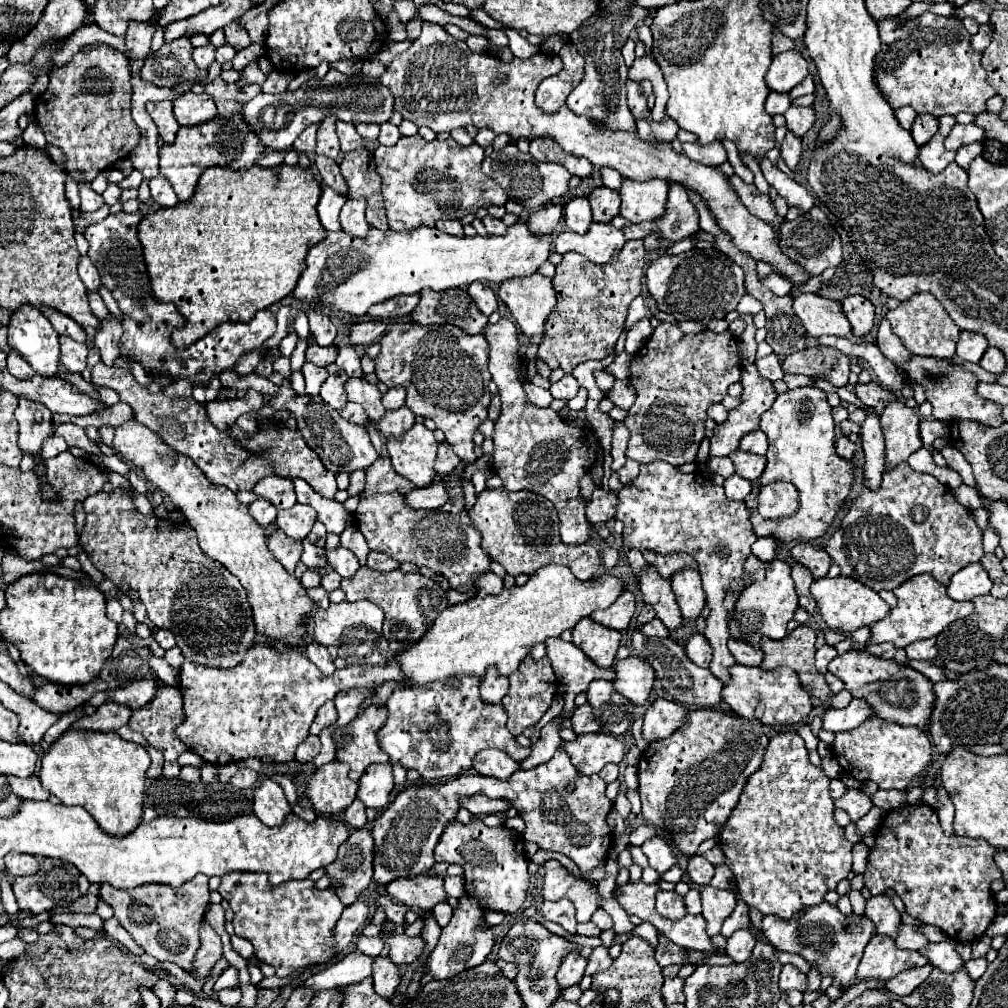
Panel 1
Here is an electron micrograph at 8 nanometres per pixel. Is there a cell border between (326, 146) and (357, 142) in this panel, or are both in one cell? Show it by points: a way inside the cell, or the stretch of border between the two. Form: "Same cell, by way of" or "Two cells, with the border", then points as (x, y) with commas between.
Two cells, with the border (336, 120), (335, 133), (338, 135), (341, 151)

